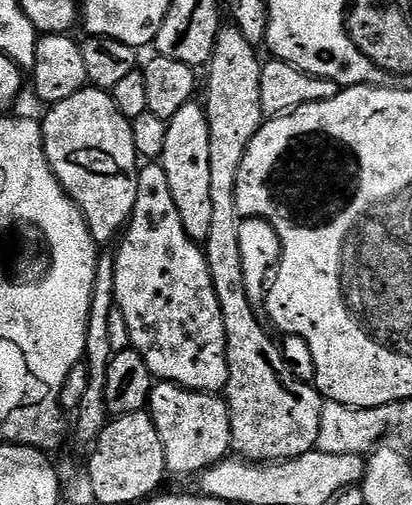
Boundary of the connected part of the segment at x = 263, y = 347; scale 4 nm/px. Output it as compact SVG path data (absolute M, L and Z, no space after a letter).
M234 26L220 27L211 63L206 65L207 100L205 111L209 122L209 199L213 201L213 223L209 238L205 241L207 265L213 278L213 290L217 290L217 302L221 302L225 338L227 339L227 361L229 378L225 389L227 408L231 411L231 452L248 462L278 462L306 452L316 451L317 434L321 430L321 406L324 397L318 388L305 381L298 381L285 364L283 349L271 341L263 329L260 313L251 309L245 292L244 271L241 266L241 251L238 246L238 226L241 221L237 210L237 174L247 153L249 142L259 133L265 123L261 110L261 70L263 64L256 45L245 39L245 34Z

